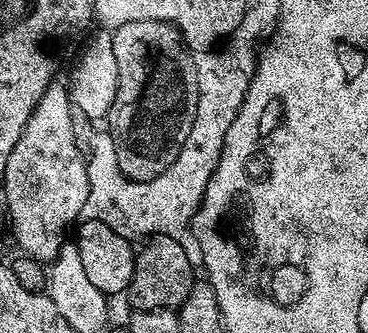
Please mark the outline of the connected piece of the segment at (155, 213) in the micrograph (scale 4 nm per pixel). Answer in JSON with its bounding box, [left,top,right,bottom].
[82,34,256,266]

